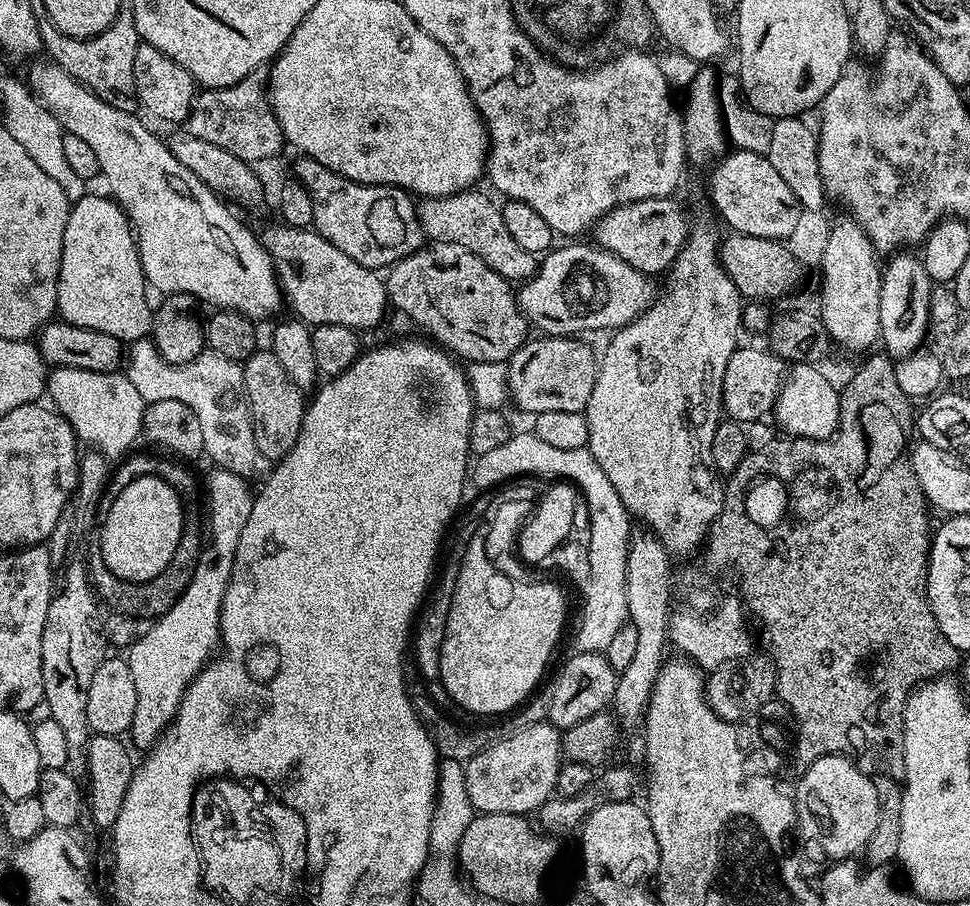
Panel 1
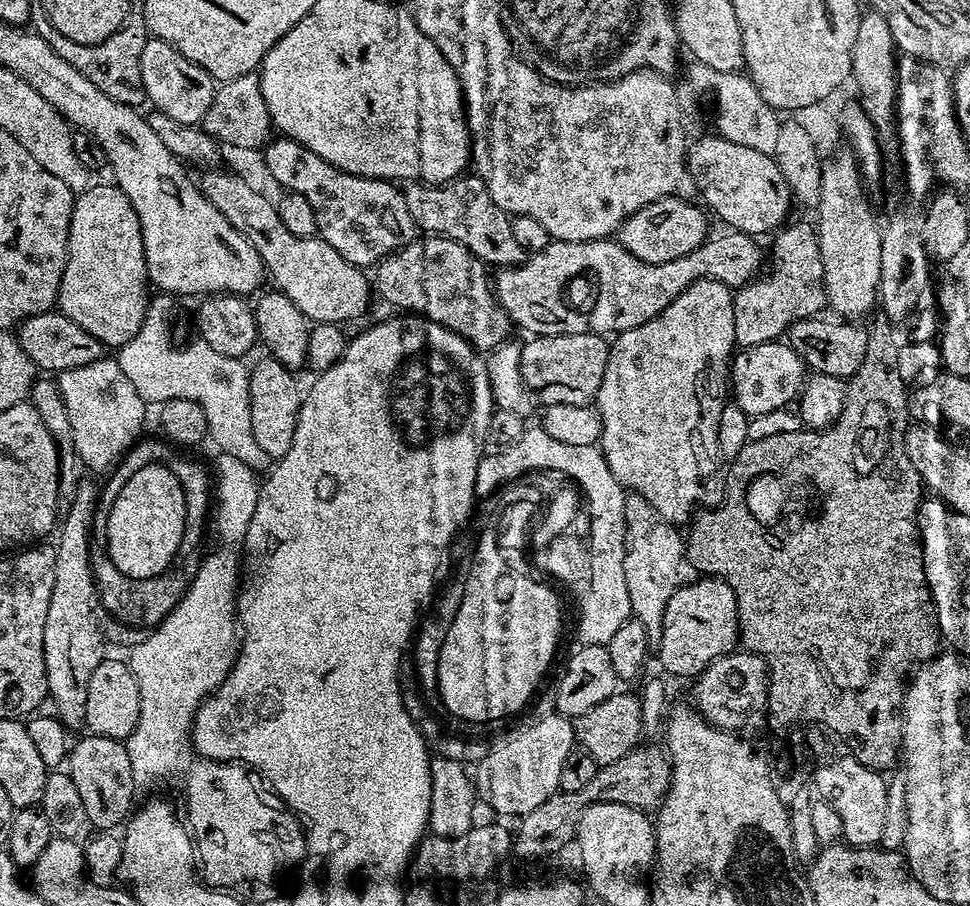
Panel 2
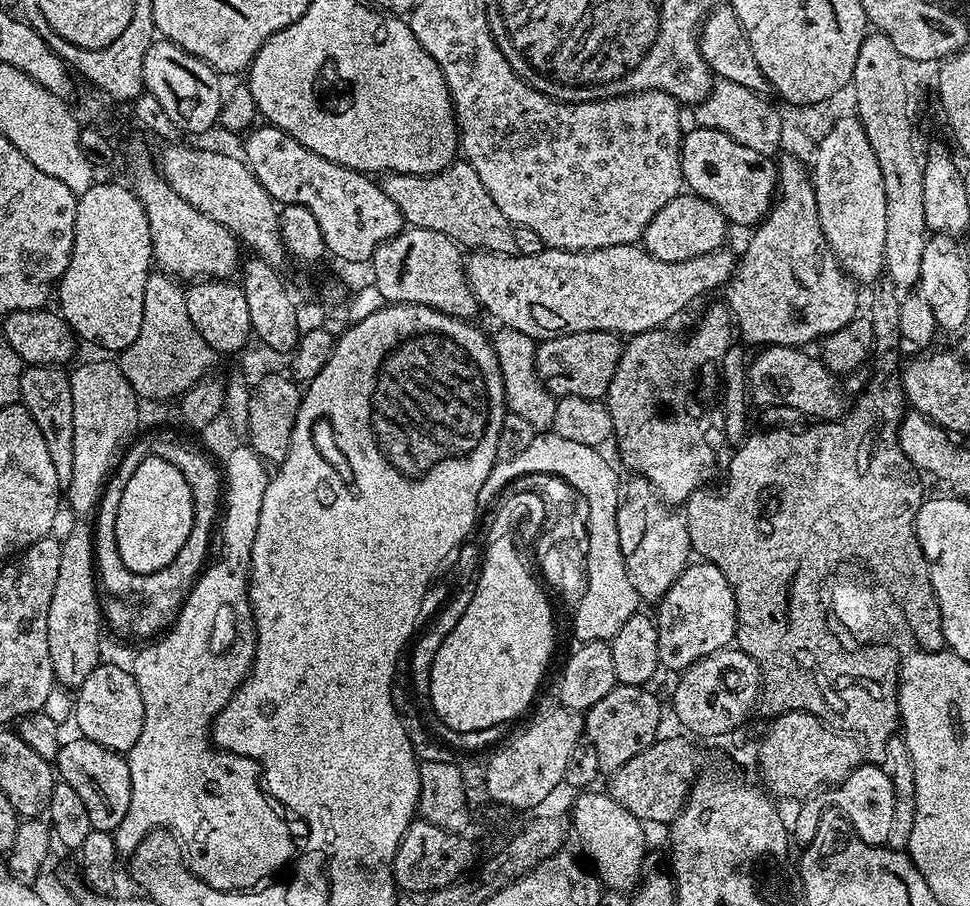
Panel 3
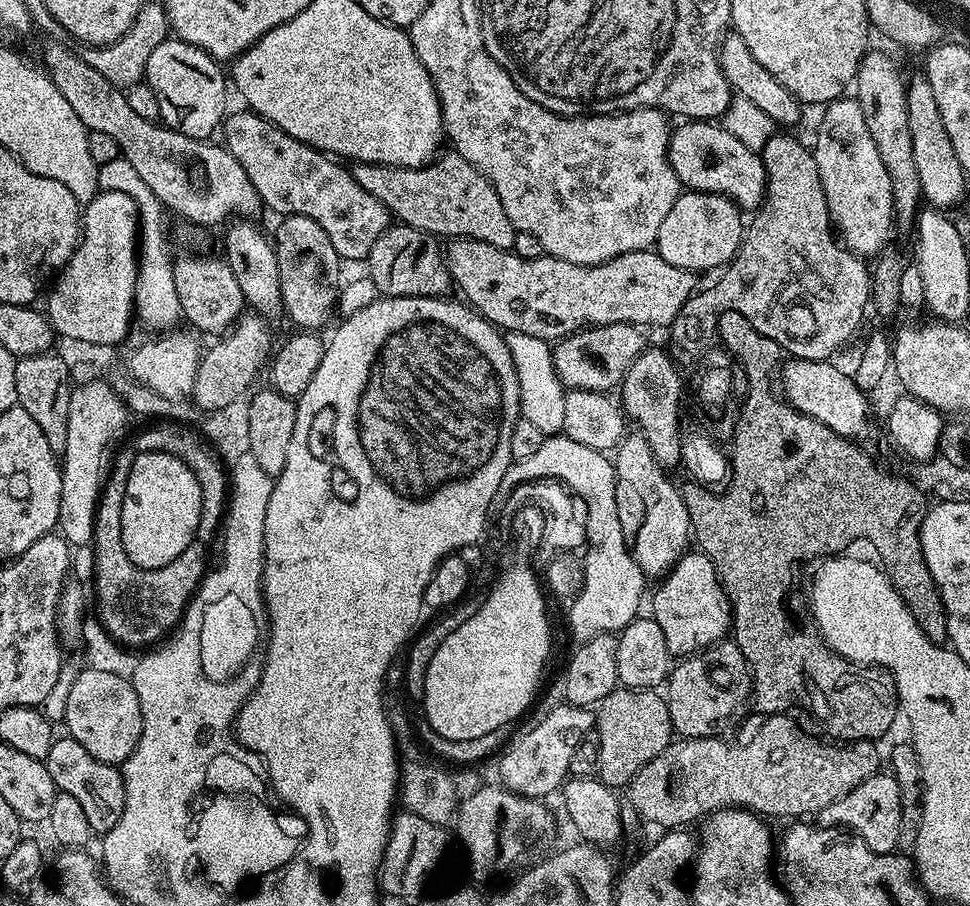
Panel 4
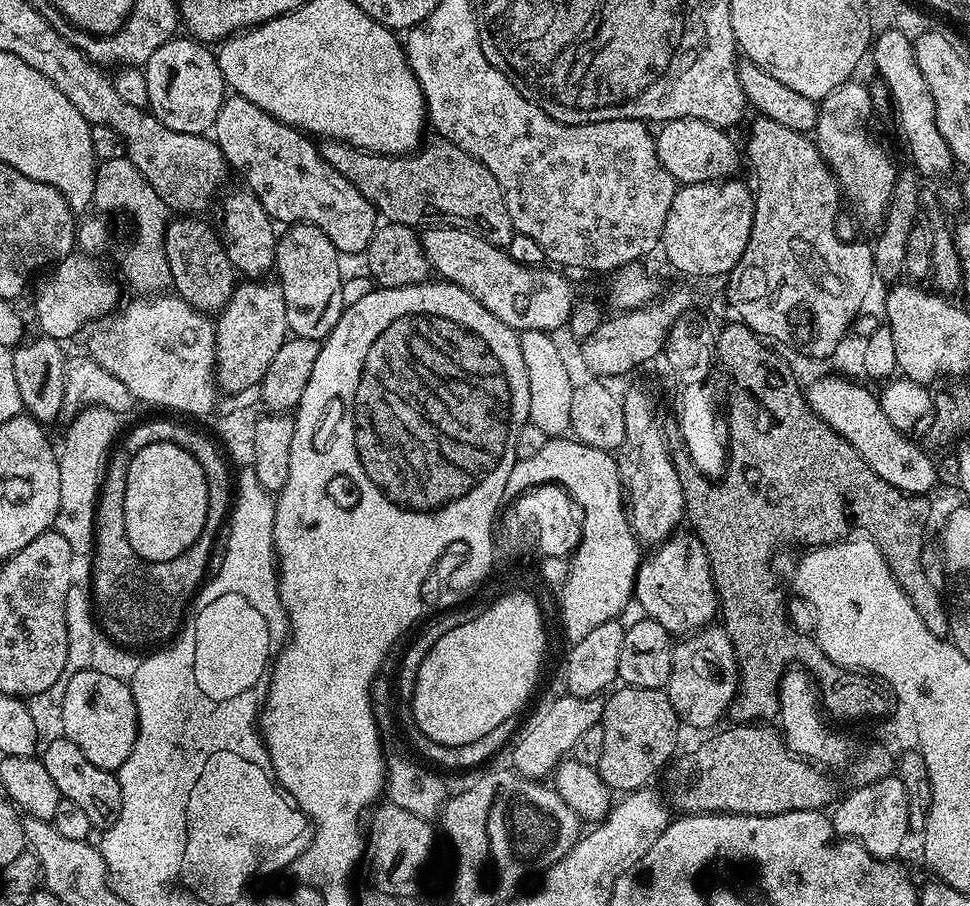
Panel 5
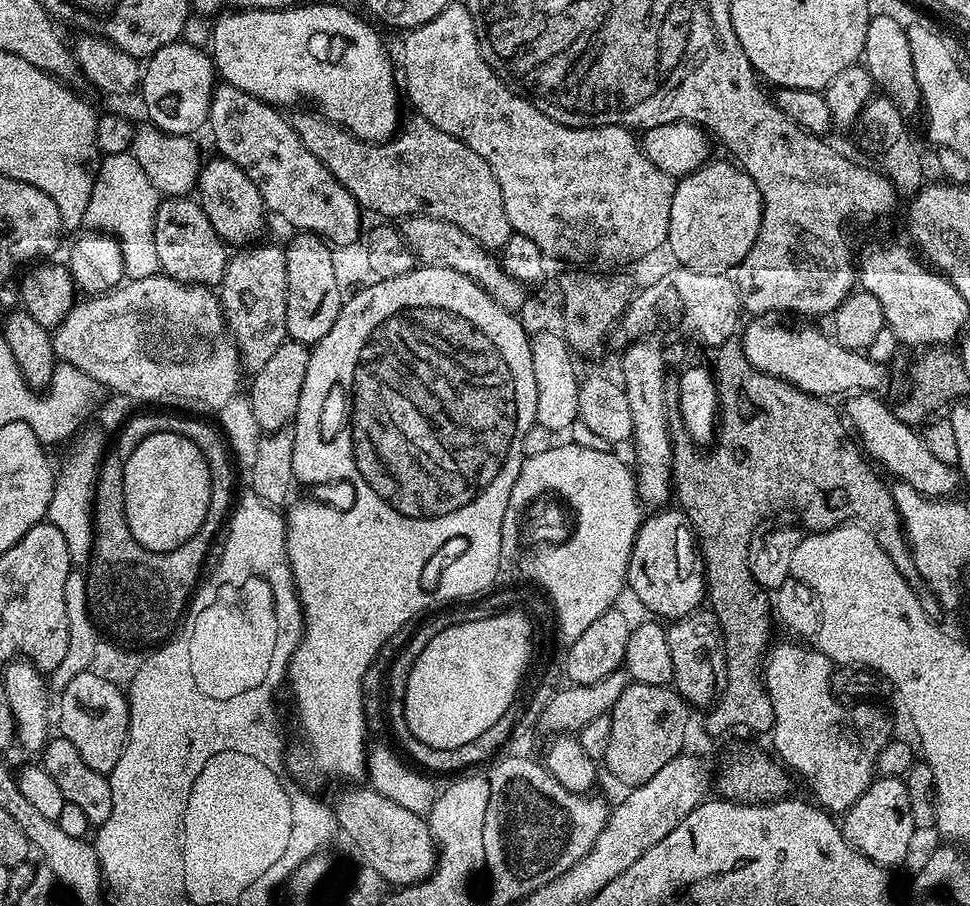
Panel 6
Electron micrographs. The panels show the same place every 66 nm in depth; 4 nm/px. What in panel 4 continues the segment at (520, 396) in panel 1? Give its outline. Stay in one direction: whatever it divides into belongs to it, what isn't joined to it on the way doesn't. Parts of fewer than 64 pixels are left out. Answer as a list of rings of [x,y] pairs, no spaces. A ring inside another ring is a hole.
[[[598,324],[573,332],[553,347],[554,370],[565,389],[581,388],[591,392],[611,393],[624,383],[624,376],[645,350],[646,341],[635,324]]]

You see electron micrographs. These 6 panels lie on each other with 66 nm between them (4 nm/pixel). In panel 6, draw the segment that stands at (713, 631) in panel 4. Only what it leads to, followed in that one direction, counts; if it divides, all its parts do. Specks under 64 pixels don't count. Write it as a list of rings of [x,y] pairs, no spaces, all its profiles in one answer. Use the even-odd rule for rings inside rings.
[[[662,508],[650,518],[645,517],[636,532],[635,542],[632,544],[630,562],[627,566],[627,589],[633,592],[635,598],[654,615],[664,620],[680,619],[697,611],[705,601],[707,595],[707,580],[704,574],[704,561],[699,551],[691,528],[684,513],[678,508]]]

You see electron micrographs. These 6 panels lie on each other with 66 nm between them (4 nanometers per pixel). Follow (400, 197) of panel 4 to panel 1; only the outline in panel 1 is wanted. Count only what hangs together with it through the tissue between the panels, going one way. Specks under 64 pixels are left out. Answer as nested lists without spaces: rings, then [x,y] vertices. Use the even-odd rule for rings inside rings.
[[[476,191],[421,199],[417,203],[416,213],[425,237],[437,244],[457,244],[462,246],[462,250],[470,250],[470,254],[478,254],[478,258],[482,258],[490,270],[494,270],[506,281],[528,280],[538,267],[537,253],[522,250],[522,246],[514,242],[510,230],[506,230],[506,222],[502,222],[501,205],[495,204],[486,193]]]

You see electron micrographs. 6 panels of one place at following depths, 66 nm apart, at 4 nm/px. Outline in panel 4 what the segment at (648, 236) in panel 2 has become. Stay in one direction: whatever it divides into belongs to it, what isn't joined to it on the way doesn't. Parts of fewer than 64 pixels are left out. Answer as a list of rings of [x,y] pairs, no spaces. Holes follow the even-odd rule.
[[[681,191],[674,202],[666,222],[658,230],[654,248],[670,266],[685,268],[697,274],[708,272],[711,268],[720,270],[740,251],[746,231],[745,221],[740,221],[741,209],[724,196],[709,192]]]

